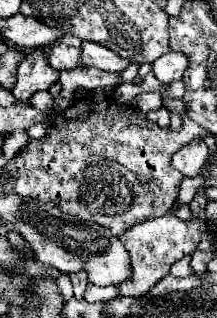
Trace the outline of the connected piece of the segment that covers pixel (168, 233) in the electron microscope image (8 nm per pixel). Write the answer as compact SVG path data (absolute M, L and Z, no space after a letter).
M160 216L160 218L152 218L152 220L132 226L122 236L118 236L118 240L124 244L124 248L130 254L132 276L116 288L120 290L120 296L138 298L138 296L144 296L150 286L160 282L170 272L170 266L176 260L180 260L182 256L192 254L196 250L196 246L200 244L200 230L194 220L184 222L176 216Z

